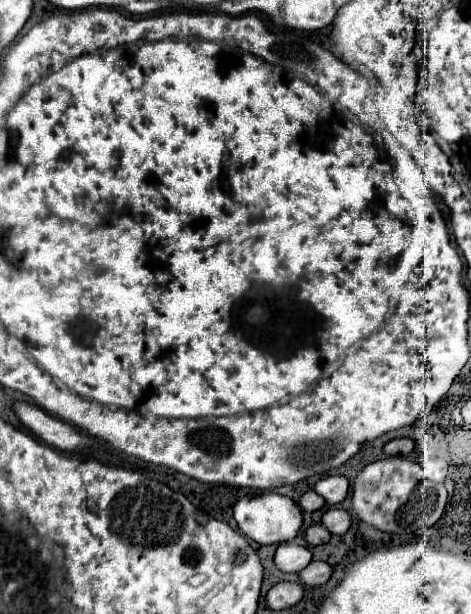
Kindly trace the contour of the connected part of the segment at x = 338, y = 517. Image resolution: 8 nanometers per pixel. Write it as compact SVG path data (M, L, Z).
M328 508L322 518L320 518L320 524L324 524L330 534L346 534L346 530L350 528L352 520L350 520L350 514L342 508Z

